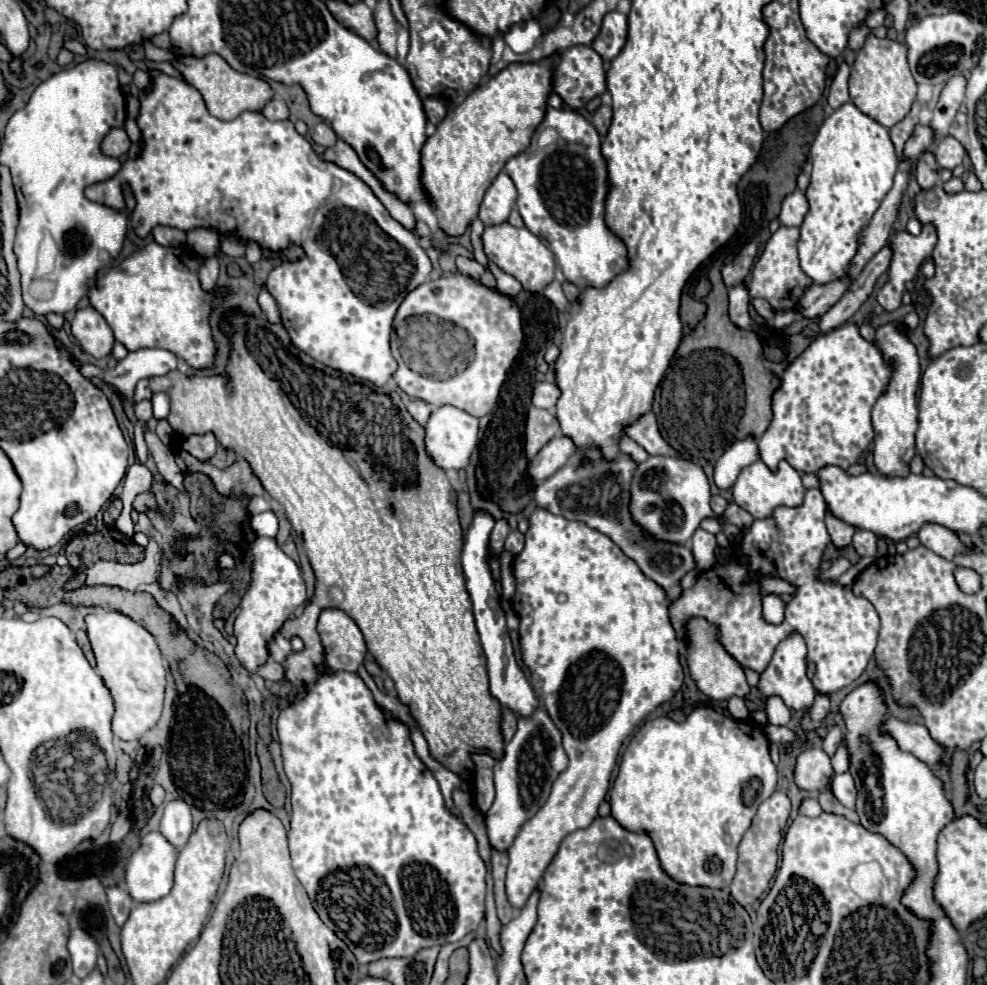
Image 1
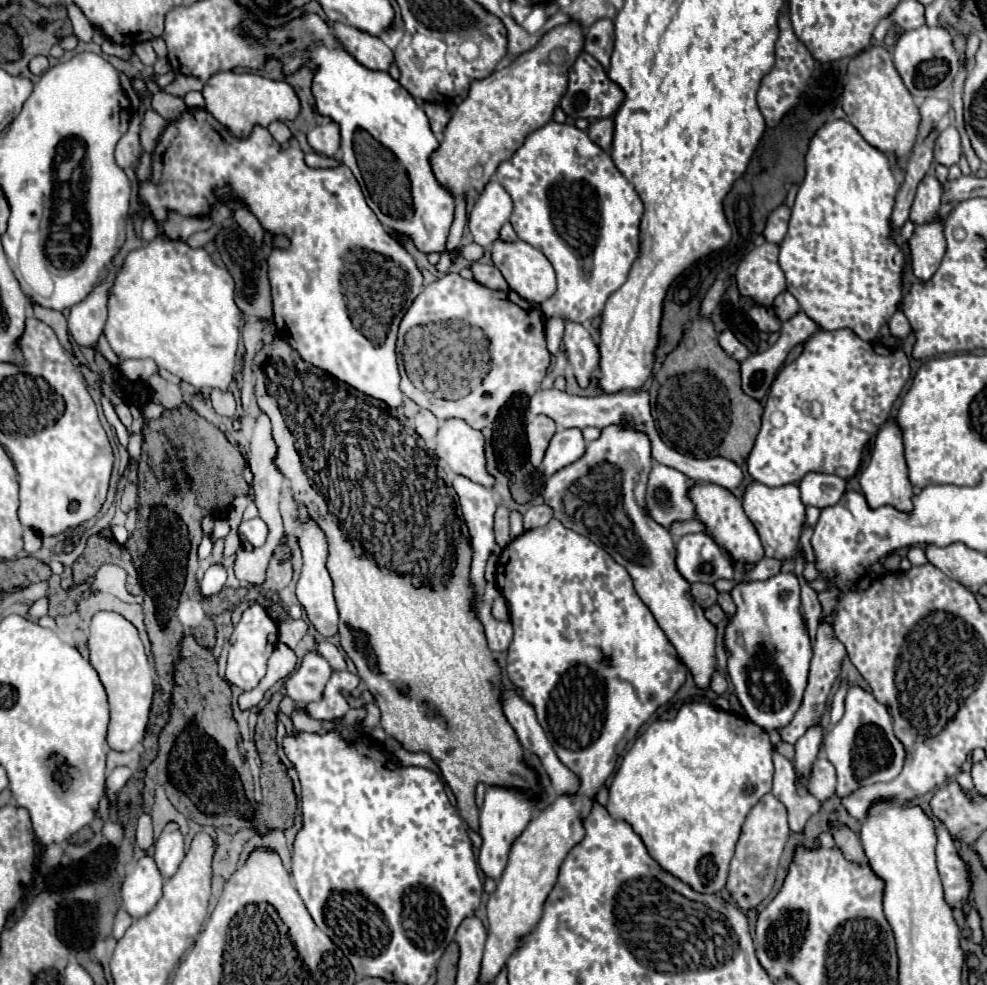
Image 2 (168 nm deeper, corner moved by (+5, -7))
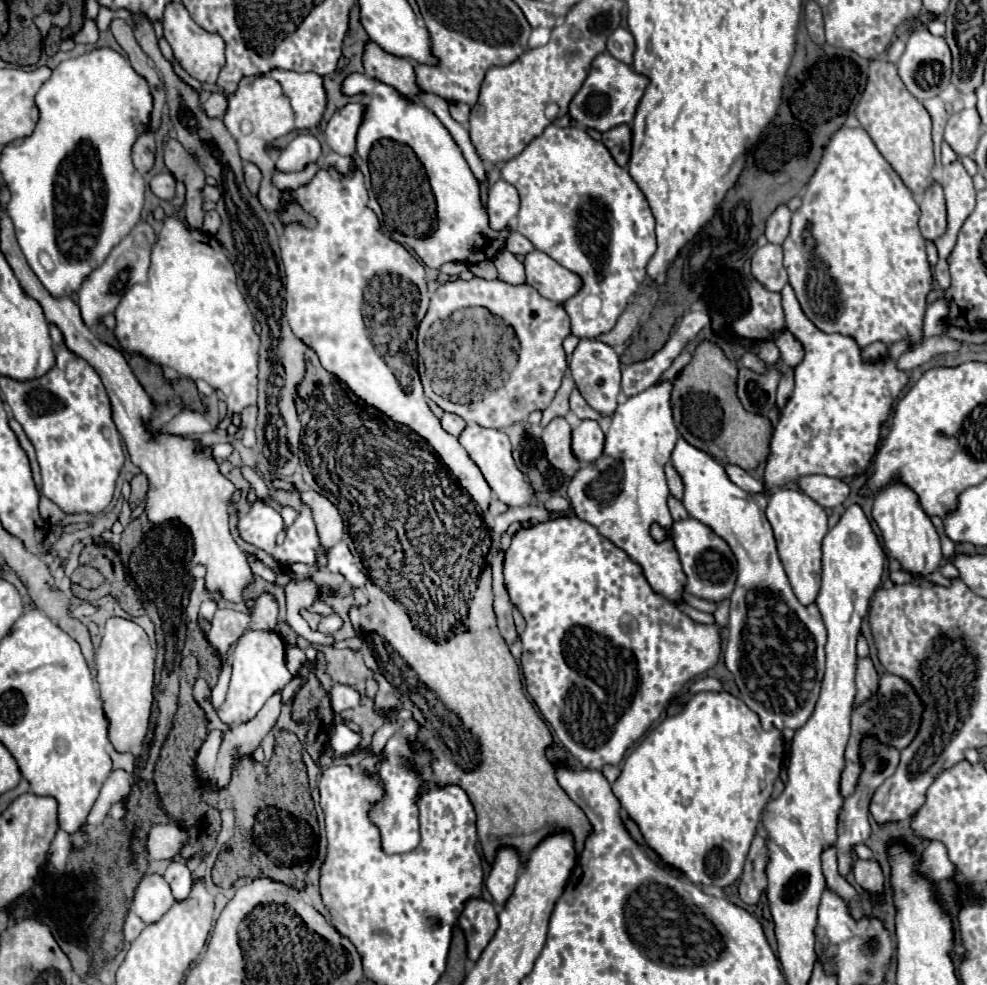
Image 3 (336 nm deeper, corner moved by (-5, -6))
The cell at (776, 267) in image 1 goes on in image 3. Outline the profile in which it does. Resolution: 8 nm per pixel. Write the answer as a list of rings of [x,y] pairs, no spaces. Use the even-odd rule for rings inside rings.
[[[765,244],[757,248],[751,258],[751,274],[771,292],[781,292],[787,284],[787,272],[783,268],[783,250],[779,244]]]

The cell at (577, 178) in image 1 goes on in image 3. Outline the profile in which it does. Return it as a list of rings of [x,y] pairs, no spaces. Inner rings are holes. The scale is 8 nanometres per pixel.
[[[549,124],[545,132],[531,140],[519,156],[505,162],[501,178],[513,184],[521,196],[517,230],[537,250],[549,254],[555,262],[577,274],[583,282],[579,292],[563,304],[565,312],[571,318],[571,332],[579,338],[597,338],[599,334],[609,332],[627,302],[645,282],[645,266],[657,252],[653,212],[645,194],[629,176],[627,168],[621,168],[609,150],[601,142],[593,140],[585,130],[575,126],[561,128],[557,124]],[[591,296],[599,300],[597,312],[587,310],[587,300]]]

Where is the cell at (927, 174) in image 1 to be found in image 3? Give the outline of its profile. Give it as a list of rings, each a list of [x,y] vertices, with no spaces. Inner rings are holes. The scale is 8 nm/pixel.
[[[935,182],[925,190],[919,208],[921,208],[921,216],[919,216],[921,234],[927,240],[939,238],[947,228],[947,216],[945,216],[947,212],[945,212],[945,198],[941,184]]]

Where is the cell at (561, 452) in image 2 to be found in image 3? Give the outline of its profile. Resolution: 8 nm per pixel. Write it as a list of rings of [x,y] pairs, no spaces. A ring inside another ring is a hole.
[[[583,420],[577,428],[573,428],[571,448],[573,448],[573,456],[581,464],[583,462],[589,464],[597,460],[603,452],[603,442],[605,442],[605,434],[601,432],[595,420]]]

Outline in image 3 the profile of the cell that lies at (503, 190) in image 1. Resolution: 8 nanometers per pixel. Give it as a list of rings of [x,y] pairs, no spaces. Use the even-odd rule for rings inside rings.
[[[497,180],[489,188],[489,196],[487,196],[489,226],[501,232],[509,226],[509,222],[517,216],[517,212],[519,212],[519,192],[509,182]]]

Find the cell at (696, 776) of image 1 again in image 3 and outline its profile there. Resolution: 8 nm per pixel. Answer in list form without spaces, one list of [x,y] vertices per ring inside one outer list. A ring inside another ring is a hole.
[[[699,692],[695,694],[687,706],[683,708],[683,712],[679,712],[677,716],[671,716],[671,718],[665,718],[659,726],[655,726],[647,736],[645,740],[627,756],[625,764],[623,764],[623,770],[621,770],[621,776],[611,784],[613,786],[613,794],[619,798],[623,810],[629,814],[629,818],[639,826],[641,834],[643,834],[643,840],[645,840],[645,846],[651,848],[659,860],[675,870],[679,870],[687,880],[691,880],[693,884],[697,886],[719,886],[719,888],[725,888],[725,886],[731,886],[739,876],[741,876],[741,870],[743,870],[743,862],[745,862],[745,856],[749,852],[749,844],[755,836],[755,828],[761,820],[761,814],[769,802],[769,796],[771,796],[771,790],[773,790],[773,782],[779,778],[779,770],[781,770],[781,762],[783,762],[783,736],[779,730],[763,730],[761,724],[759,724],[759,718],[755,716],[755,712],[751,712],[743,700],[727,694],[727,692]]]

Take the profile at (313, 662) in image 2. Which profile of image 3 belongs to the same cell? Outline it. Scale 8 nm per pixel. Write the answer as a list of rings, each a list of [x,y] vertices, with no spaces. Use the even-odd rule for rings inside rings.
[[[333,684],[329,690],[329,700],[331,700],[331,708],[333,712],[343,712],[347,708],[353,708],[359,704],[359,694],[351,688],[351,686],[343,686],[343,684]]]

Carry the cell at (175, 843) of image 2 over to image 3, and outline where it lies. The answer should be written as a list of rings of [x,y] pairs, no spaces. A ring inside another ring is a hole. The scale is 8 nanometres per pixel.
[[[173,860],[173,862],[167,866],[163,878],[169,882],[169,886],[171,886],[171,890],[173,890],[173,896],[175,896],[177,900],[183,900],[183,898],[189,896],[193,878],[191,878],[191,870],[189,870],[183,862]]]

